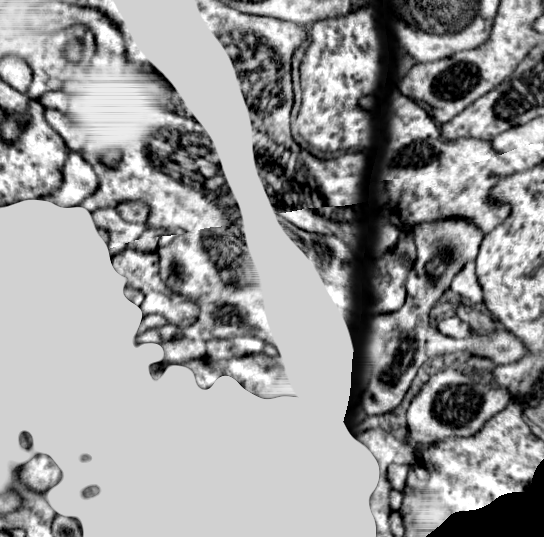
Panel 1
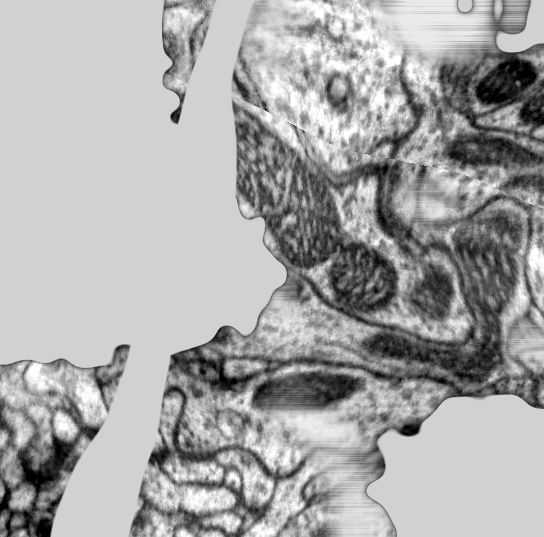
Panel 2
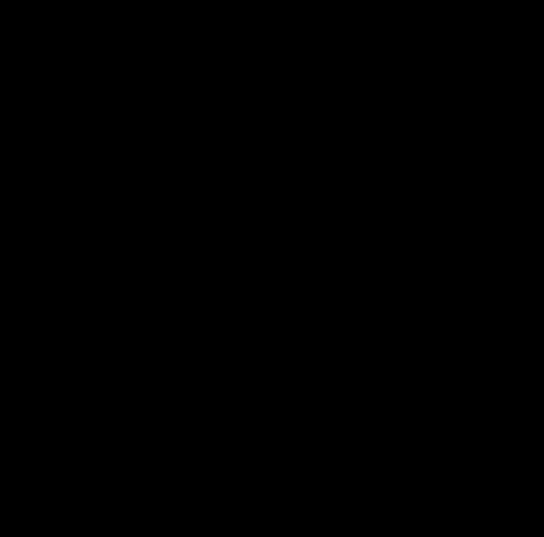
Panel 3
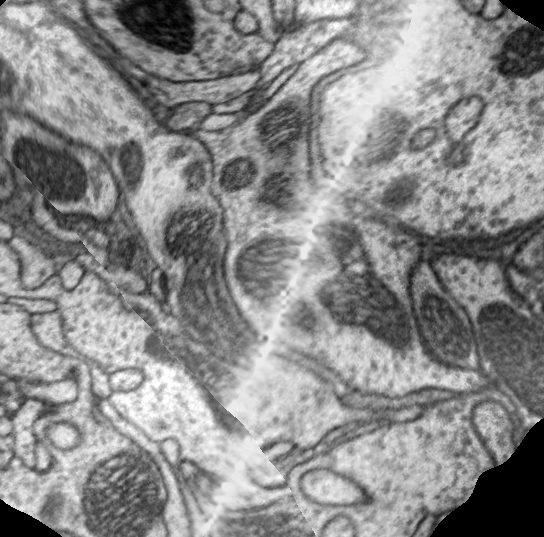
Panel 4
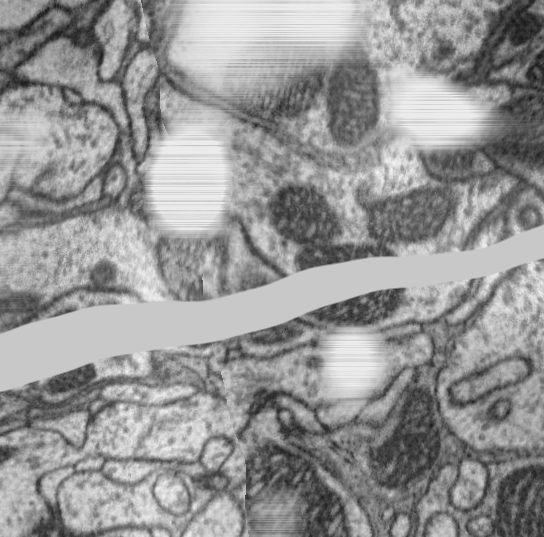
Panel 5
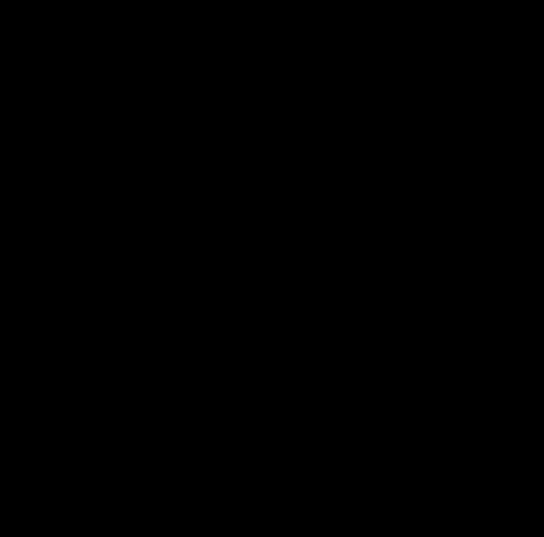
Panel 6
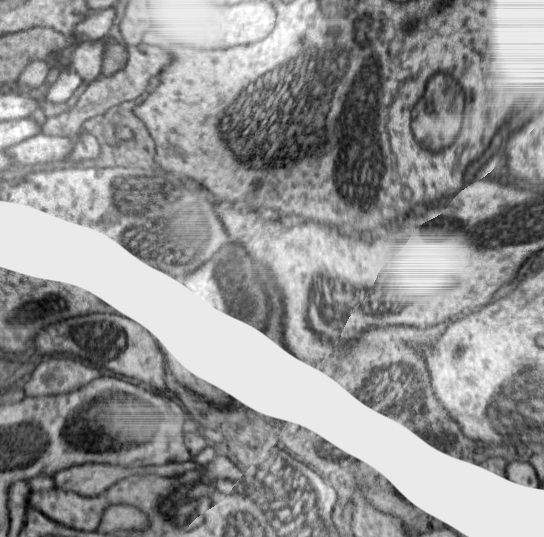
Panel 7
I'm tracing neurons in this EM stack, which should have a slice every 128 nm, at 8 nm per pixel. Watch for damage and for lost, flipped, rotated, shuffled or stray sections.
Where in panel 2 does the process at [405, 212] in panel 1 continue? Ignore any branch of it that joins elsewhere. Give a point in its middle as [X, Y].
[439, 152]

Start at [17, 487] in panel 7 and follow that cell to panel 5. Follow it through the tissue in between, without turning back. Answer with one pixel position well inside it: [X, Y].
[50, 483]

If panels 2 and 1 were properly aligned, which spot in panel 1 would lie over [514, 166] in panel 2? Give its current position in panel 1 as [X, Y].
[537, 163]

